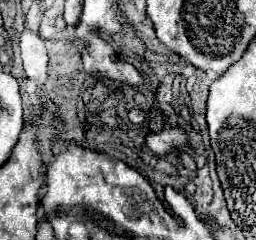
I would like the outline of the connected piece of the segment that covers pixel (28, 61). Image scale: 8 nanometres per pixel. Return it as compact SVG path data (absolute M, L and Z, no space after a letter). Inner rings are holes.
M24 30L20 36L20 52L22 52L22 64L26 76L32 78L38 84L38 88L42 88L46 80L46 64L48 64L44 40L36 32Z

